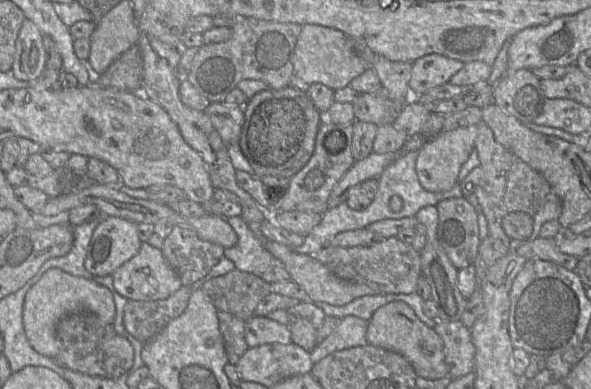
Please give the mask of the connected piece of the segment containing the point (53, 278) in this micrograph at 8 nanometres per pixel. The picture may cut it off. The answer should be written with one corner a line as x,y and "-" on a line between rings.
59,268
47,270
27,291
24,299
22,319
26,337
32,348
41,355
55,359
60,352
56,324
64,315
78,312
94,313
102,322
113,325
116,307
112,293
100,284

